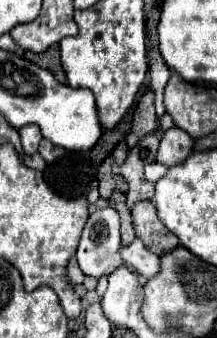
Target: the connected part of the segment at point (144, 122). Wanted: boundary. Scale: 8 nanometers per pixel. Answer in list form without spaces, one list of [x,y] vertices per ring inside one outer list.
[[[146,90],[138,102],[138,108],[134,112],[132,130],[126,138],[126,144],[134,148],[146,134],[156,132],[156,114],[154,114],[154,94],[152,90]]]

